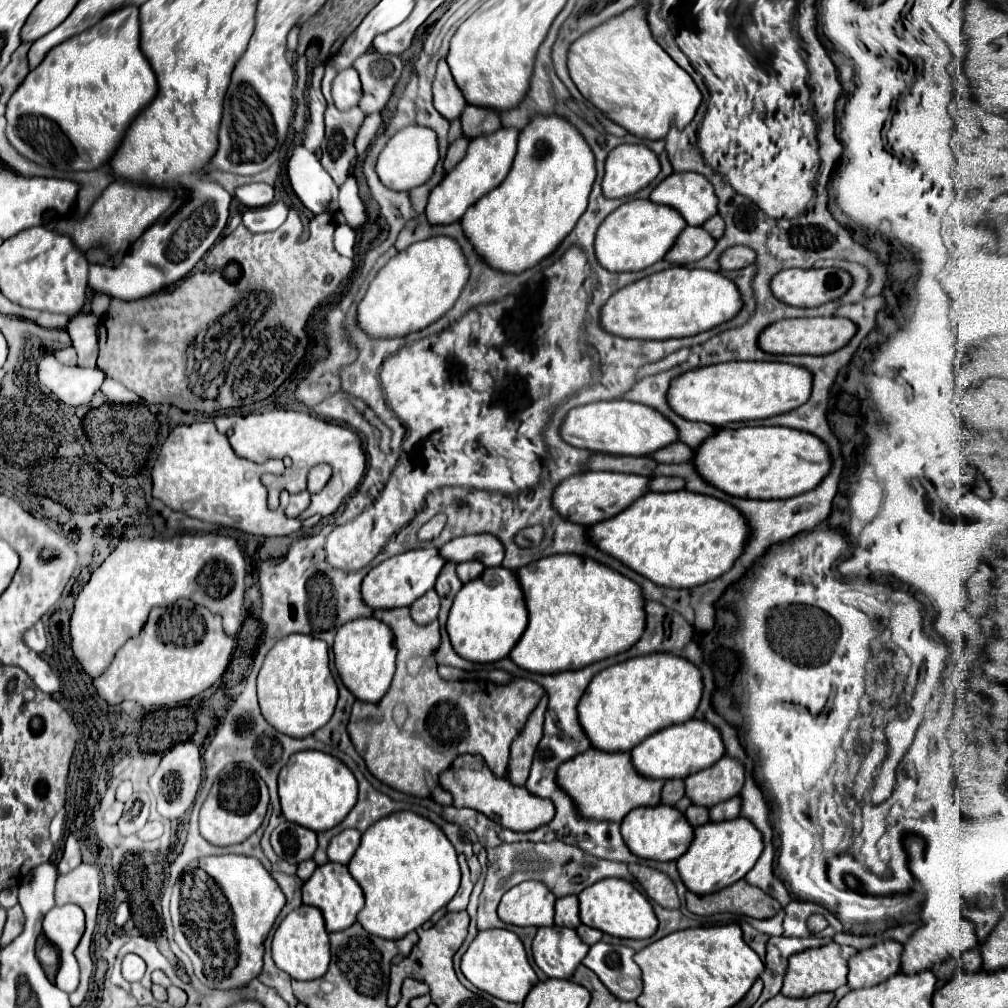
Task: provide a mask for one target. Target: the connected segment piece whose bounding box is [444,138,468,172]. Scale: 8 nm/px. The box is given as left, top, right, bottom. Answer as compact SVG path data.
M458 138L454 144L450 144L448 154L446 154L446 160L444 160L444 170L446 172L450 172L464 158L466 148L468 148L468 138Z

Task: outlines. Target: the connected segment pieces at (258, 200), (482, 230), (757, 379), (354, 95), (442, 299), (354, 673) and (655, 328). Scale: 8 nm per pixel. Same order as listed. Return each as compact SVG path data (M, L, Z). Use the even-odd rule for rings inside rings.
M246 184L236 190L236 198L248 208L268 206L274 198L274 188L268 184Z
M534 116L518 136L518 152L506 180L462 216L462 230L490 268L520 274L550 256L588 206L596 178L594 154L564 118Z
M724 362L702 366L670 382L668 406L684 420L706 422L722 428L728 422L764 420L790 412L810 398L812 374L802 366L780 362Z
M346 68L338 72L338 76L332 82L332 100L338 110L350 110L358 106L358 100L362 98L360 78L354 68Z
M434 236L422 242L412 244L406 252L398 252L370 282L366 296L358 304L356 320L358 326L374 338L394 338L394 336L408 336L410 332L418 332L432 322L436 322L440 316L444 316L454 302L458 300L462 288L466 286L470 276L470 270L466 266L466 258L456 244L456 240L446 238L446 236Z
M370 616L370 618L356 618L344 624L336 632L332 652L334 652L334 666L338 670L340 680L354 694L356 700L362 700L362 702L382 700L382 696L390 688L390 682L394 676L394 662L396 662L394 636L384 622Z
M672 266L614 292L600 310L600 326L620 338L686 338L734 318L740 308L742 300L738 288L720 272Z

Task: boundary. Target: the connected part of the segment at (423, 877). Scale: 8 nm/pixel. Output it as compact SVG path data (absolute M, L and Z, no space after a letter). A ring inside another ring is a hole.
M394 812L376 824L372 824L364 834L362 842L352 856L348 870L352 878L364 890L364 908L358 914L358 922L366 932L380 936L380 934L408 934L422 926L430 916L446 906L460 886L460 866L456 858L456 850L446 838L446 834L428 818L418 816L414 812Z

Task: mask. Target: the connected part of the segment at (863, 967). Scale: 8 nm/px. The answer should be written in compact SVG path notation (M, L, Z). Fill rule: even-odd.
M886 940L876 944L874 948L860 950L848 960L848 986L852 990L876 986L890 976L900 972L900 954L902 944L894 940Z

